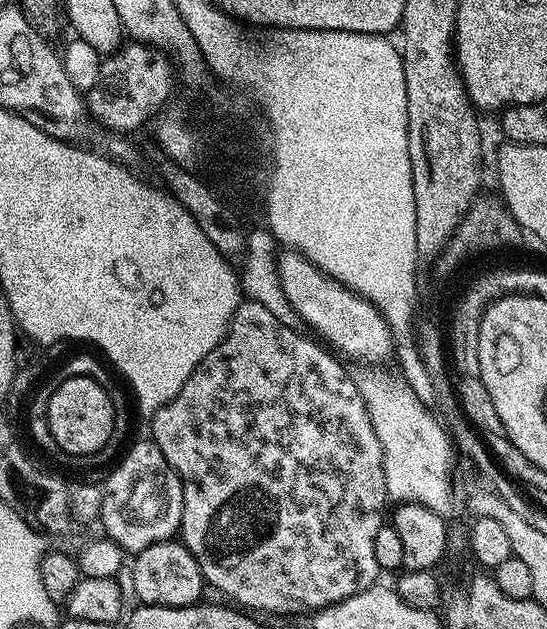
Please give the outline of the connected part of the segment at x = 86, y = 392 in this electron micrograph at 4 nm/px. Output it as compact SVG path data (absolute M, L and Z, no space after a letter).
M70 377L60 382L56 392L50 395L49 406L52 410L50 434L63 454L92 458L114 436L112 402L107 390L89 377Z

